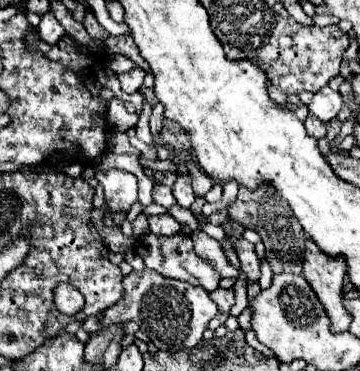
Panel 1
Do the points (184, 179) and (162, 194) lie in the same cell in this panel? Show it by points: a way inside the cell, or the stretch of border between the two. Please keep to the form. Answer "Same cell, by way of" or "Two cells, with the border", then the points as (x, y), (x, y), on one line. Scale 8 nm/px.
Two cells, with the border (172, 186), (173, 195), (175, 196), (176, 203)

